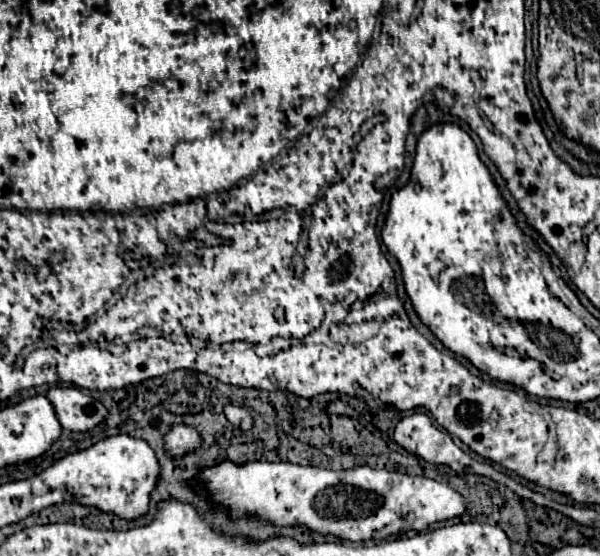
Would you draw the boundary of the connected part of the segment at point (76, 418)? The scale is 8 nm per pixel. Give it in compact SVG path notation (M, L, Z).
M55 386L45 396L53 404L55 416L65 430L85 432L107 416L107 410L99 400L93 400L89 394L73 386Z

